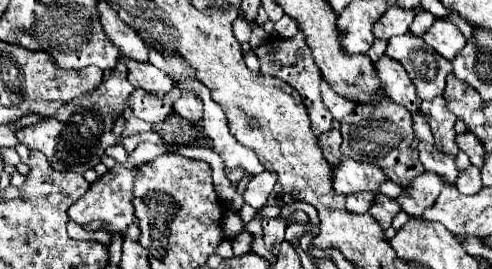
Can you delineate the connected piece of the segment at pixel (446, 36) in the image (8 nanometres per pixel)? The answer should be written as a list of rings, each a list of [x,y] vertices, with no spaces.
[[[436,20],[424,34],[422,40],[432,46],[440,56],[452,60],[456,52],[466,44],[464,34],[450,20]]]

